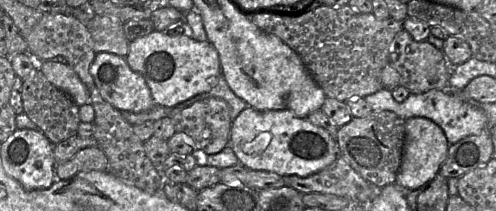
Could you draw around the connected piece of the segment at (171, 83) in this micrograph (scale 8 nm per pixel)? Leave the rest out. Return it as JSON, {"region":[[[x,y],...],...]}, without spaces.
{"region":[[[154,30],[132,40],[125,59],[133,71],[144,77],[155,105],[162,107],[176,107],[196,95],[209,92],[221,75],[216,48],[209,42],[197,41],[184,34],[169,35]]]}

